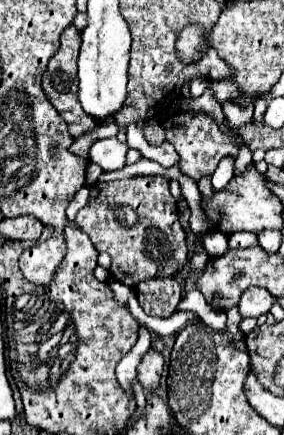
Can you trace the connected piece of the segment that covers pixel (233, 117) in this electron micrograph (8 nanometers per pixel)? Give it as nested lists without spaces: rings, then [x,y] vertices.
[[[225,103],[222,105],[225,118],[232,126],[242,126],[252,122],[253,106],[246,108],[238,107],[237,105]]]

